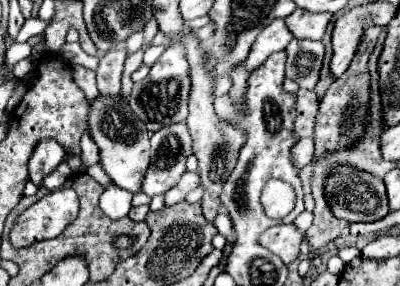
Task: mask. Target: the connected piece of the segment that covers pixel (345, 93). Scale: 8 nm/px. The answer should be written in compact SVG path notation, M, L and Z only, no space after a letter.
M383 26L365 28L361 44L359 44L355 58L351 60L347 72L343 72L325 92L325 96L319 104L317 118L315 118L315 156L323 156L327 150L339 150L343 146L353 146L361 138L361 134L365 130L365 122L367 122L367 104L369 104L367 60L369 60L369 54L371 54L381 30L383 30Z

